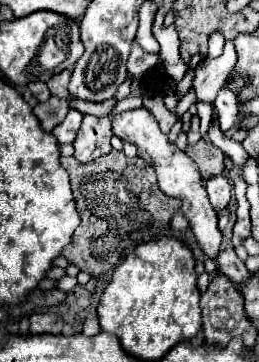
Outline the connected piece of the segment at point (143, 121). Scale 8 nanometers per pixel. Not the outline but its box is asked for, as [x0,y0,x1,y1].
[112,108,222,260]

